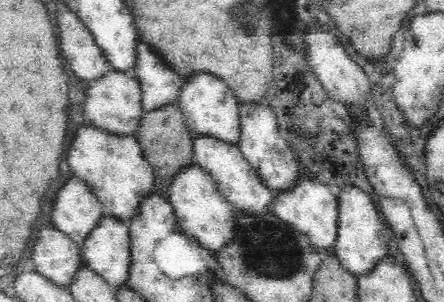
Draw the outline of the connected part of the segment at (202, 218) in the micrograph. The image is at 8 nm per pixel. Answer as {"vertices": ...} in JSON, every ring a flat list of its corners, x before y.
{"vertices":[[194,163,181,168,169,183,167,199,173,207,173,213,180,231,194,237,195,241,212,251,219,249,232,236,234,213,232,206,218,190,212,177]]}

